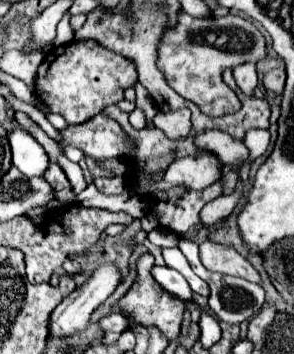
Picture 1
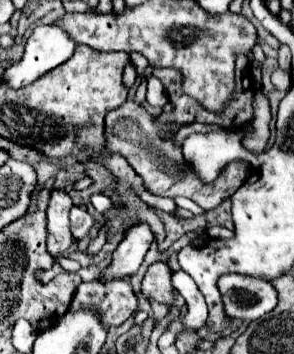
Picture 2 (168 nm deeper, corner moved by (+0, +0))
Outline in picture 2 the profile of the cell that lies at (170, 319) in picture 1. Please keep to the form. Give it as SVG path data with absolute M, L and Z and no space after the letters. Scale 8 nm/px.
M154 262L142 280L142 294L150 302L160 302L166 306L174 306L174 288L170 284L170 268L164 262Z

